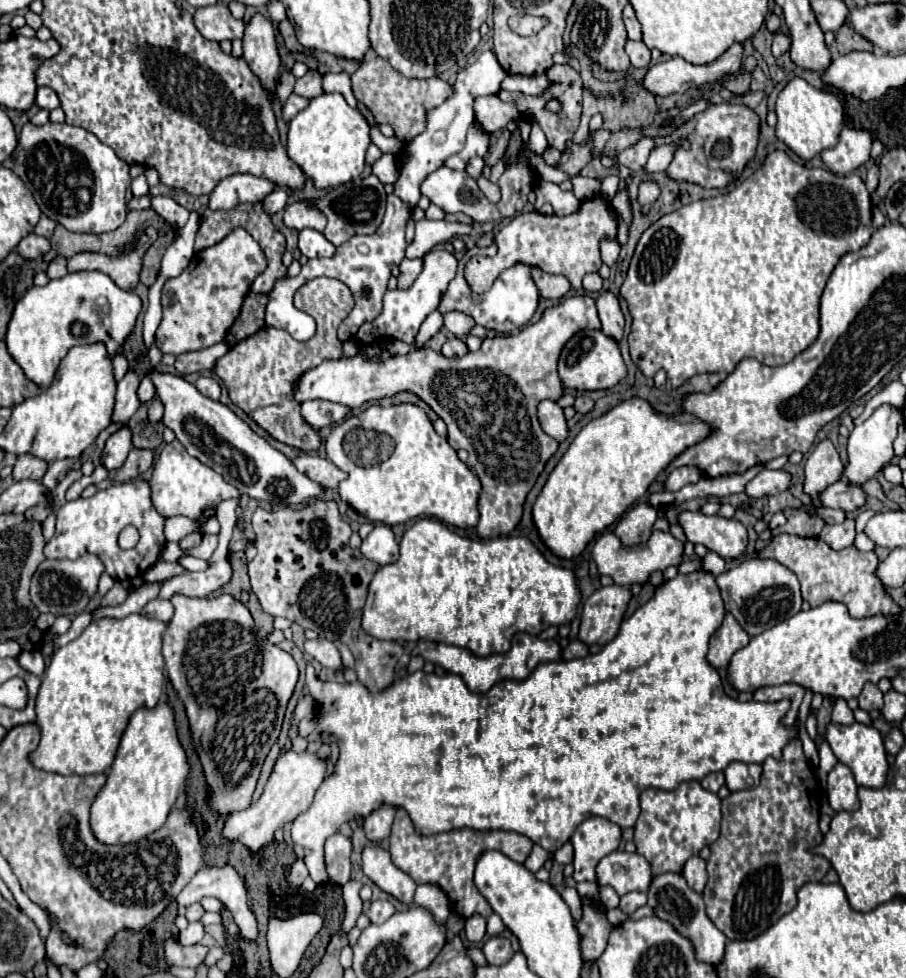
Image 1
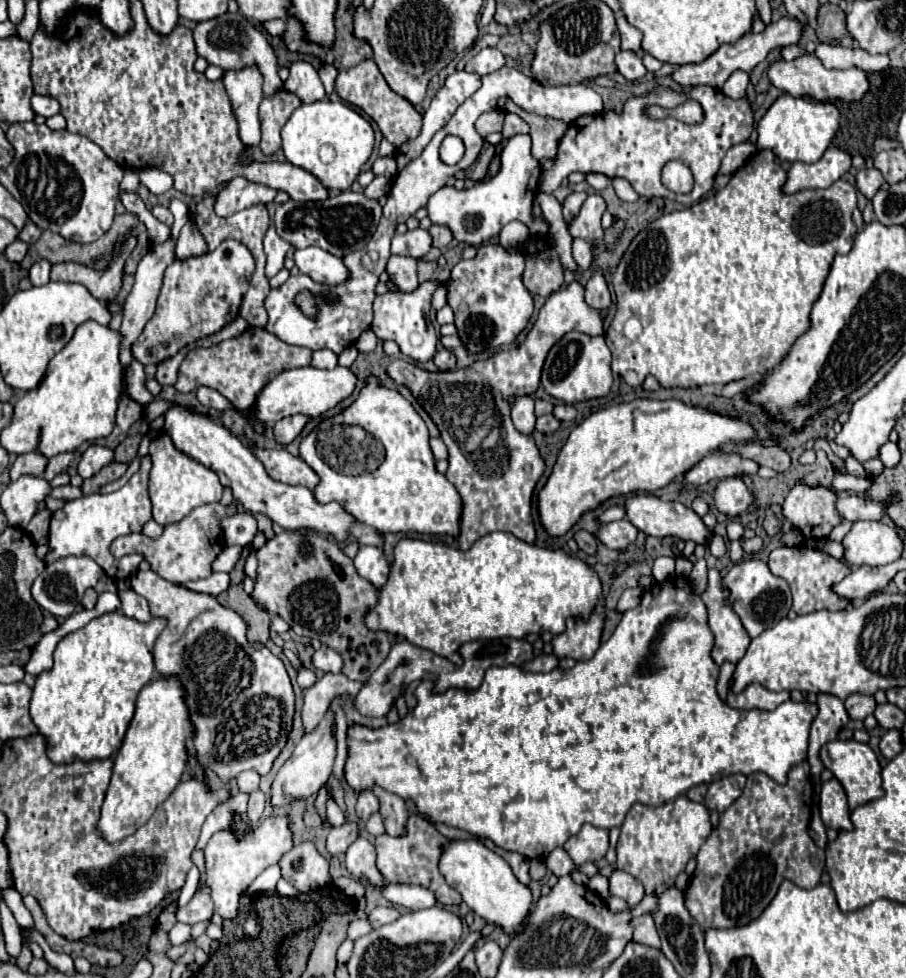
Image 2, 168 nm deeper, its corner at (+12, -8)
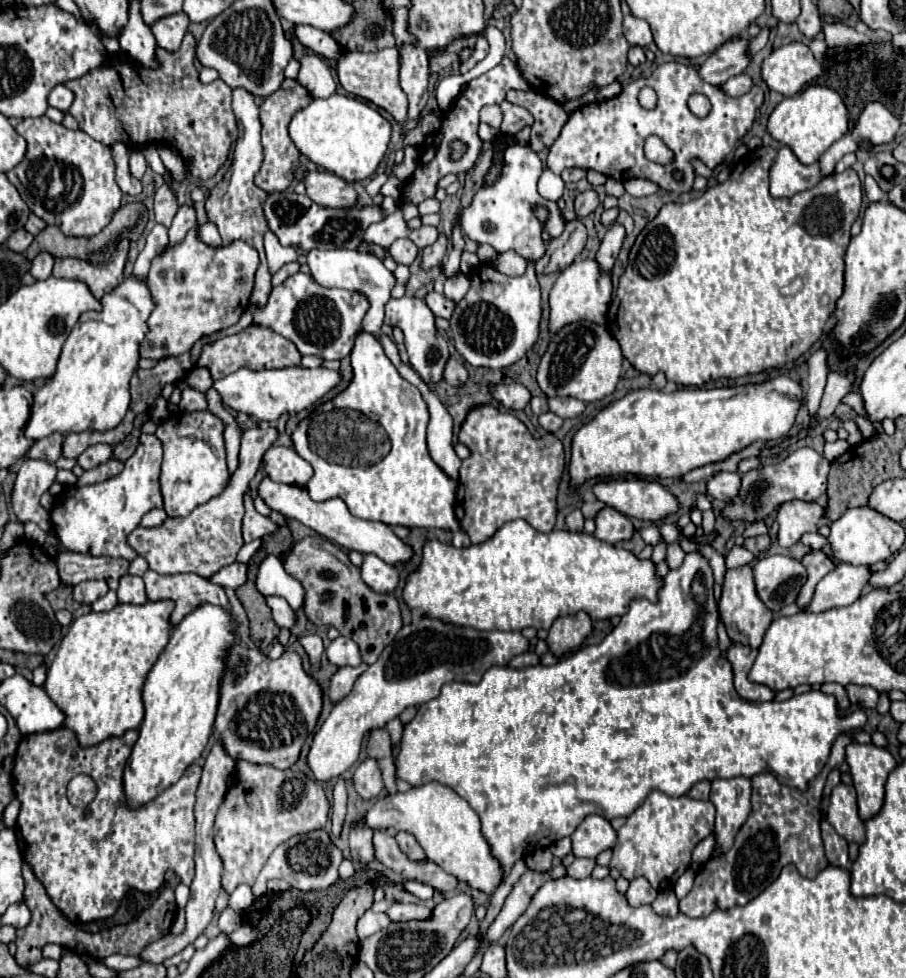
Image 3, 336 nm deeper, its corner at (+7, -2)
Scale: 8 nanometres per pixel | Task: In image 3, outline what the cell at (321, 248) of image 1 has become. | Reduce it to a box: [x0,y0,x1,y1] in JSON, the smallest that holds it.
[307,250,395,334]

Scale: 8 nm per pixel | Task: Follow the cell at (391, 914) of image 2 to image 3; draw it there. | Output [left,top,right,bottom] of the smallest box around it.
[387,904,431,922]

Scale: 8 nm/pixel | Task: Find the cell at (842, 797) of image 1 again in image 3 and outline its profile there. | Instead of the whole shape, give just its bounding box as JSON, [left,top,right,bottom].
[827,784,865,842]

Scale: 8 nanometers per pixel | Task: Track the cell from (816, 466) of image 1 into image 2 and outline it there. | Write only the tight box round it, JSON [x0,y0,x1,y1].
[782,480,840,538]

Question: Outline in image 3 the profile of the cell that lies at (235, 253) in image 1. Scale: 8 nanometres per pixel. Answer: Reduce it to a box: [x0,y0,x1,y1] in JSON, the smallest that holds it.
[141,226,257,360]

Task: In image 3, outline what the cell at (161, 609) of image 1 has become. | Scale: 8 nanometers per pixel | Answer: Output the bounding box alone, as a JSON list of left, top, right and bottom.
[117,574,147,604]

